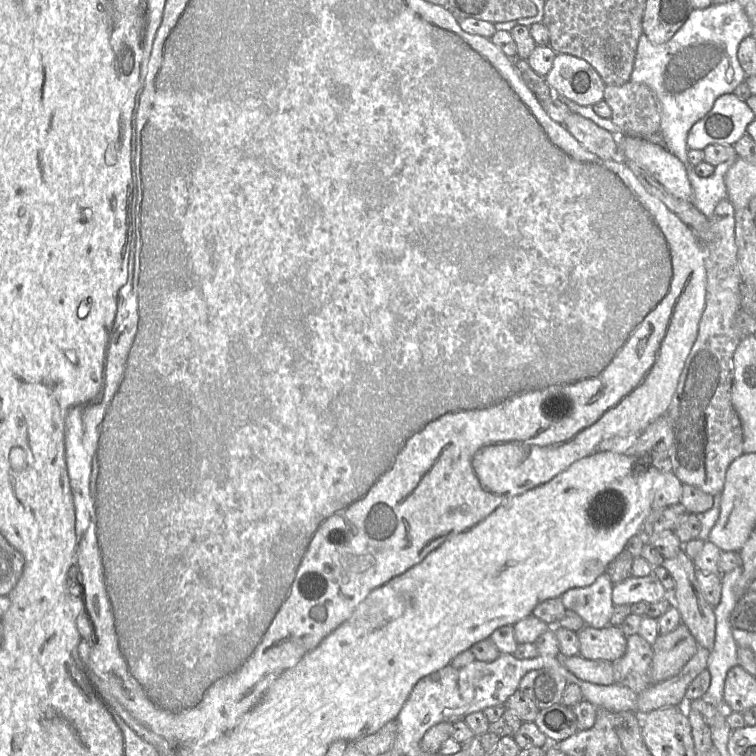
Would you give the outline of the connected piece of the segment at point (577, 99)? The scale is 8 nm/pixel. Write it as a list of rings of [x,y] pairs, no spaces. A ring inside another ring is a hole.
[[[556,54],[544,79],[561,97],[577,105],[592,107],[604,99],[605,83],[597,71],[581,58]]]

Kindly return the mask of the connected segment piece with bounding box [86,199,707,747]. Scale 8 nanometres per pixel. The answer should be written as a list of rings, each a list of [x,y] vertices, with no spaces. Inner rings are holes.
[[[652,199],[651,203],[662,215],[652,221],[668,243],[673,280],[667,296],[657,307],[658,311],[648,314],[635,326],[603,371],[579,378],[574,383],[528,390],[486,408],[449,412],[411,435],[366,490],[319,522],[299,562],[296,579],[294,574],[285,587],[272,590],[273,595],[279,595],[281,599],[280,609],[275,611],[268,630],[261,634],[253,654],[236,671],[216,680],[194,707],[173,711],[158,706],[130,672],[120,649],[115,620],[112,621],[113,633],[110,631],[109,634],[101,633],[101,625],[93,625],[92,617],[89,617],[94,634],[86,669],[96,692],[99,694],[99,689],[104,689],[110,693],[133,717],[175,747],[212,743],[229,733],[285,671],[293,668],[348,620],[371,592],[421,563],[444,542],[475,527],[506,501],[550,482],[576,461],[595,453],[595,448],[603,440],[615,436],[639,437],[649,424],[666,415],[698,335],[706,305],[707,275],[704,264],[700,263],[698,268],[694,261],[694,256],[703,251],[700,242],[689,248],[694,251],[692,257],[681,247],[677,248],[677,255],[673,253],[673,241],[688,243],[686,231],[689,227],[661,202],[654,203]],[[679,297],[701,297],[700,316],[687,314],[686,301],[689,300]]]

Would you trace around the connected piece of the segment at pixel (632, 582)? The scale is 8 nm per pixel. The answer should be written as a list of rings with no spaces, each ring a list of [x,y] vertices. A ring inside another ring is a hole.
[[[653,573],[644,577],[630,576],[614,584],[612,590],[614,606],[632,605],[637,602],[655,603],[669,596],[668,591]]]

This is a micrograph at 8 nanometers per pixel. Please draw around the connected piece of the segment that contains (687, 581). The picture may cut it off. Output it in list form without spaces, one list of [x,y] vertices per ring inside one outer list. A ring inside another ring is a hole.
[[[682,549],[677,556],[664,559],[662,565],[675,581],[671,599],[699,647],[711,650],[715,643],[714,608],[704,599],[696,579],[696,567]]]

